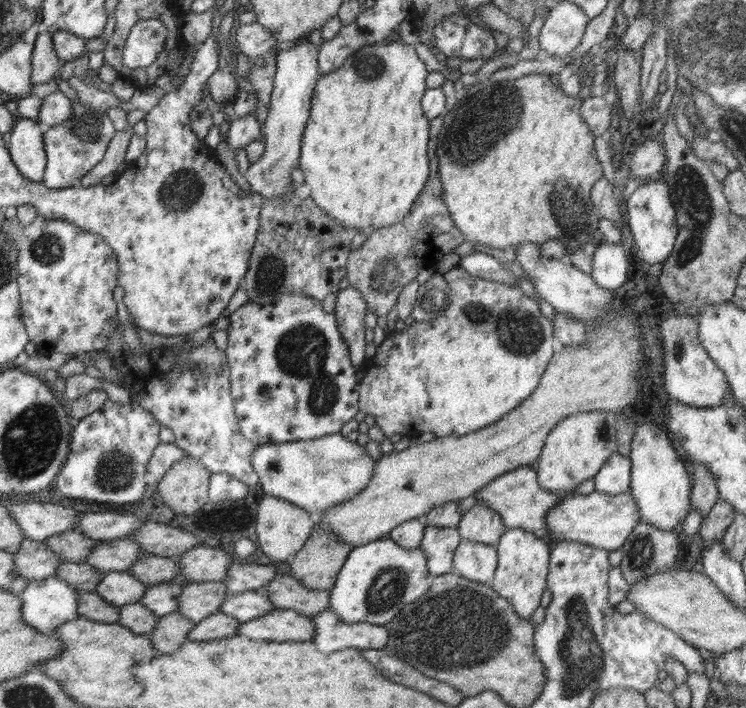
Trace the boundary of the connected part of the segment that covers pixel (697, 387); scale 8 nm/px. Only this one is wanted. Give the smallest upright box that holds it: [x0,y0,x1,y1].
[661,316,729,408]

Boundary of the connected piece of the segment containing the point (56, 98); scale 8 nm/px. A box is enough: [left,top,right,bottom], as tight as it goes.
[36,91,73,134]

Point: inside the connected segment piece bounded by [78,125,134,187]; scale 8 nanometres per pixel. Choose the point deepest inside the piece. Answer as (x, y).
(115, 153)

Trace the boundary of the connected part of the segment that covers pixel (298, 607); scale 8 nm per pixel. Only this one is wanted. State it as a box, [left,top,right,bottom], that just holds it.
[262,573,331,618]

